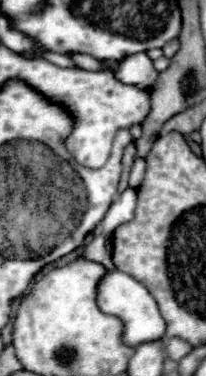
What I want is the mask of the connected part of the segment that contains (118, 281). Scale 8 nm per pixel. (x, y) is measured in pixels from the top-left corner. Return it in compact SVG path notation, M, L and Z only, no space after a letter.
M118 269L108 271L102 277L102 283L98 285L98 307L100 307L102 313L118 317L124 323L122 341L128 347L136 347L136 345L142 345L142 343L162 341L164 339L166 321L162 319L154 297L148 293L148 289L142 283L138 283L134 277L122 273Z

